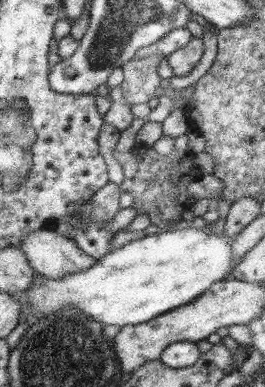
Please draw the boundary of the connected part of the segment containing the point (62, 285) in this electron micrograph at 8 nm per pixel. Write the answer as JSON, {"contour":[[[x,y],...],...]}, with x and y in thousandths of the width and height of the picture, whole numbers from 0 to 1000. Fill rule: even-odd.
{"contour":[[[777,581],[762,589],[709,584],[709,589],[687,594],[634,594],[626,599],[615,597],[604,605],[562,605],[528,620],[483,625],[475,633],[408,651],[400,661],[374,669],[374,674],[366,674],[343,693],[321,695],[313,703],[260,705],[257,711],[208,724],[181,721],[158,708],[132,708],[132,731],[121,731],[102,747],[113,783],[121,783],[128,793],[143,793],[128,798],[125,814],[140,819],[181,819],[200,809],[215,809],[223,798],[238,798],[242,793],[283,793],[287,798],[309,798],[313,809],[328,811],[328,819],[343,819],[347,829],[370,829],[377,840],[415,840],[460,848],[475,840],[528,840],[555,835],[566,827],[581,827],[585,819],[611,817],[626,806],[642,806],[664,796],[687,796],[691,788],[717,786],[725,775],[747,773],[796,742],[800,734],[845,721],[845,716],[875,700],[872,685],[883,680],[883,643],[872,643],[872,633],[883,630],[883,612],[853,610],[849,615],[842,602],[845,597],[830,605],[804,602],[796,599],[796,587]]]}

